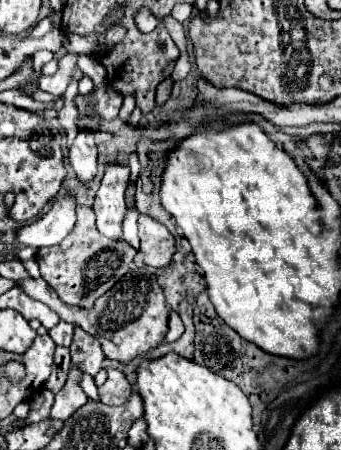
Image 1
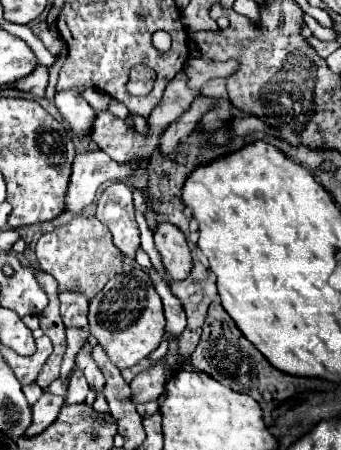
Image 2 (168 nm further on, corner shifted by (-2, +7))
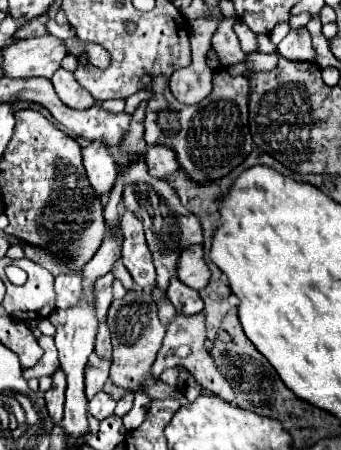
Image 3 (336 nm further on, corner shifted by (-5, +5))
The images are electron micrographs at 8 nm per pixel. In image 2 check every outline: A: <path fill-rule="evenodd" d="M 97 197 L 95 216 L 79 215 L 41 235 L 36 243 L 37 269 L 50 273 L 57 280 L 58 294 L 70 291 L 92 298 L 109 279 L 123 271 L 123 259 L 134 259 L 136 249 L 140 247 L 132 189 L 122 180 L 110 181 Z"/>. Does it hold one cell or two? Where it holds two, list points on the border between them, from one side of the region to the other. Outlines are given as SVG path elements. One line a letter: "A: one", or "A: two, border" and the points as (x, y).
A: two, border (93, 216), (108, 229), (112, 242), (125, 256)

